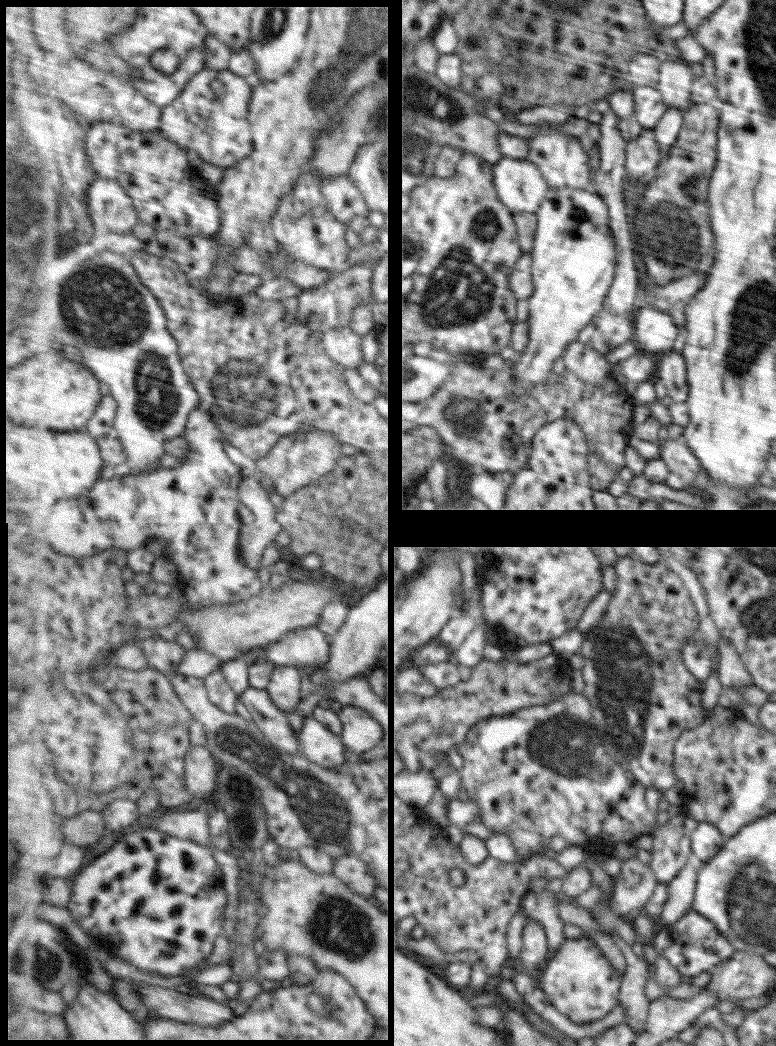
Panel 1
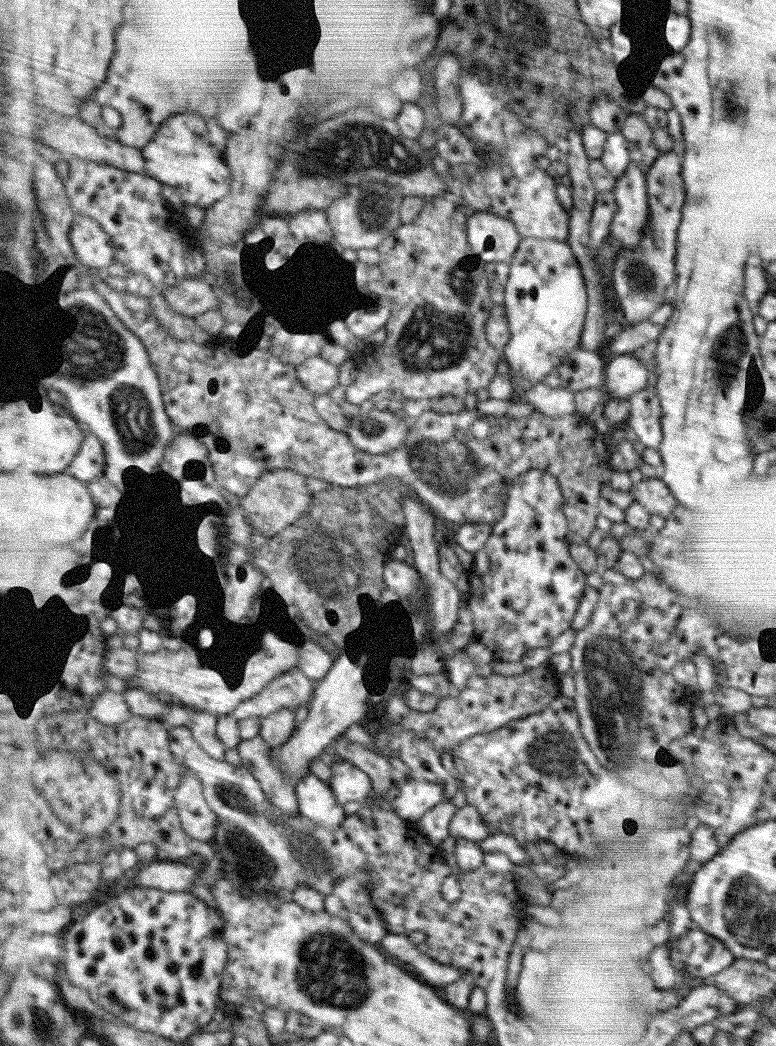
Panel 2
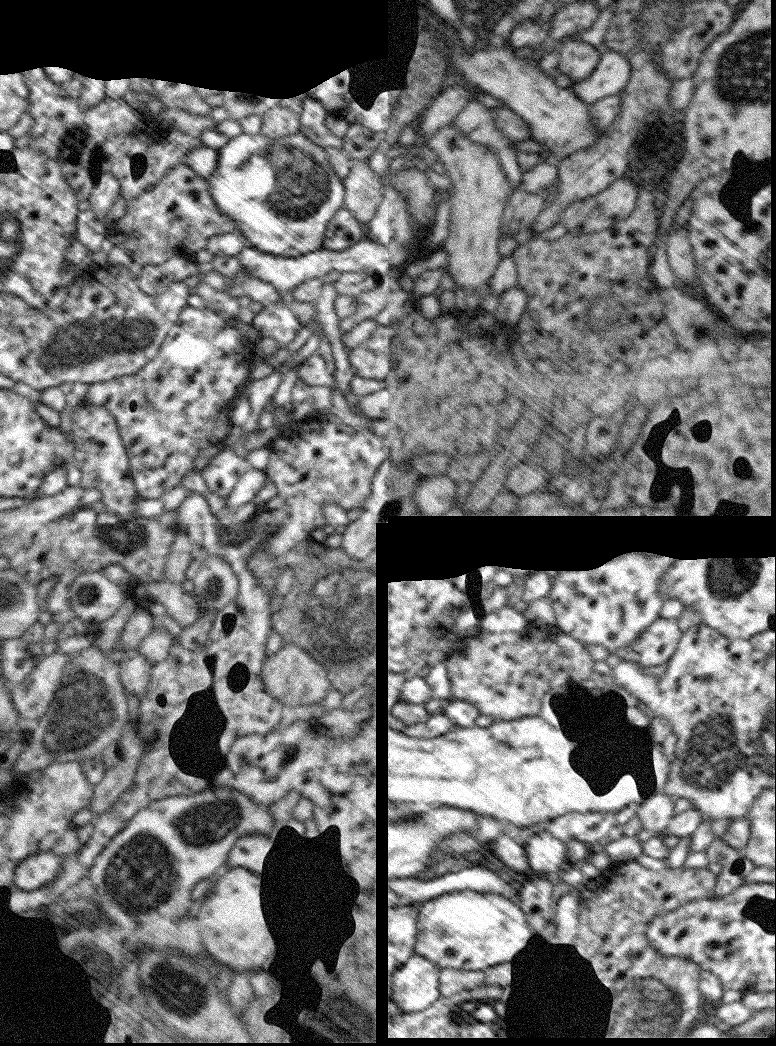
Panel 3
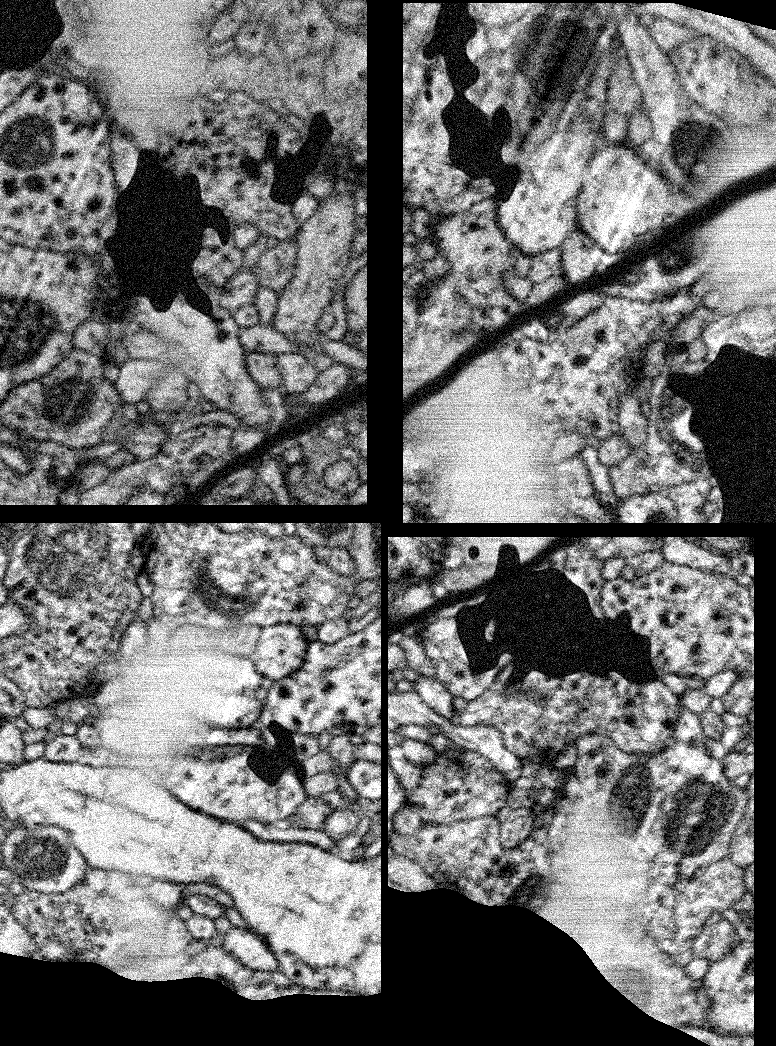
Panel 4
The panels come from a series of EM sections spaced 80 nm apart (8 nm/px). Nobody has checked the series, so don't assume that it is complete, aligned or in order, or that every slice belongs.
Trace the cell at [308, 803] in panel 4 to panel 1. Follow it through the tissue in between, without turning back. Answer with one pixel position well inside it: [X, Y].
[675, 85]

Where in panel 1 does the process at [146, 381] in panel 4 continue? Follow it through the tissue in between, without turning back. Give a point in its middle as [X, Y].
[319, 746]

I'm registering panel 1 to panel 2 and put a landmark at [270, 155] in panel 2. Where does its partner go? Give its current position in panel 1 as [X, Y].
[298, 119]

